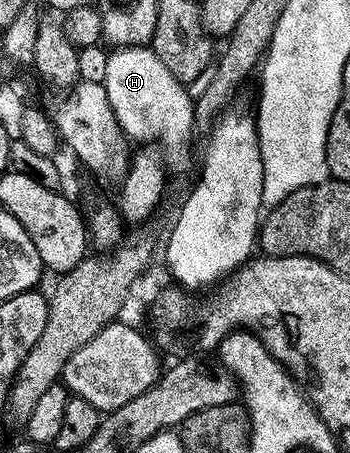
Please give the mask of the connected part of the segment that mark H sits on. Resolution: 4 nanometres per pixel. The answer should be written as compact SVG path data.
M121 47L109 54L106 68L106 81L103 83L110 105L114 109L116 119L120 122L125 136L140 145L155 144L167 166L180 167L188 155L188 142L192 139L192 131L196 127L196 109L193 96L188 96L189 88L180 83L158 61L147 47Z

